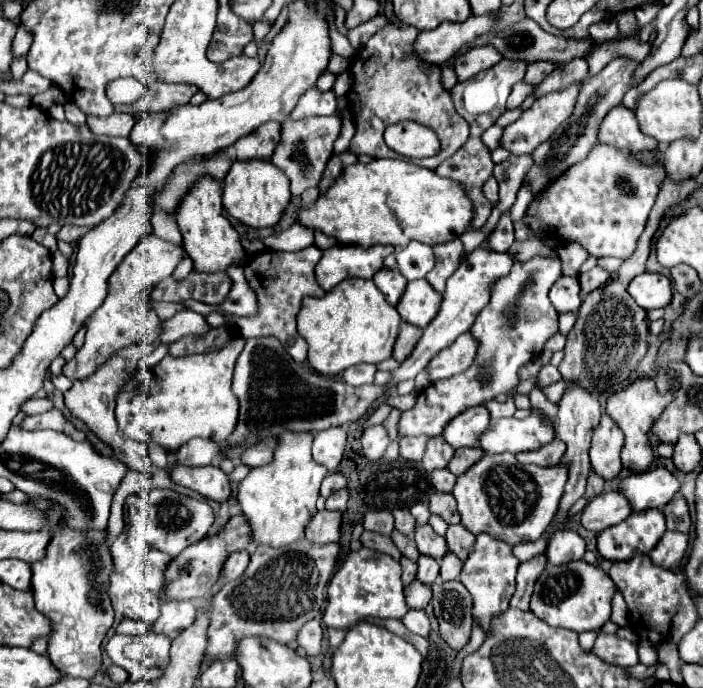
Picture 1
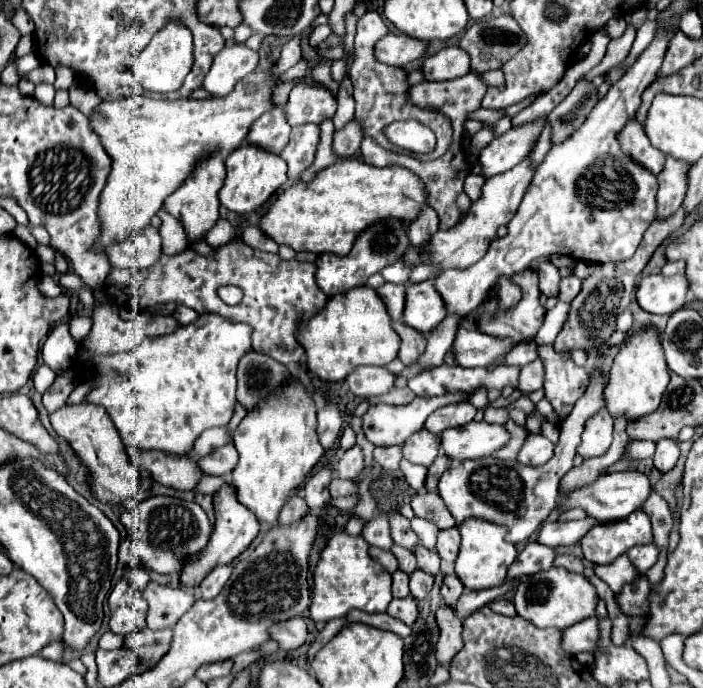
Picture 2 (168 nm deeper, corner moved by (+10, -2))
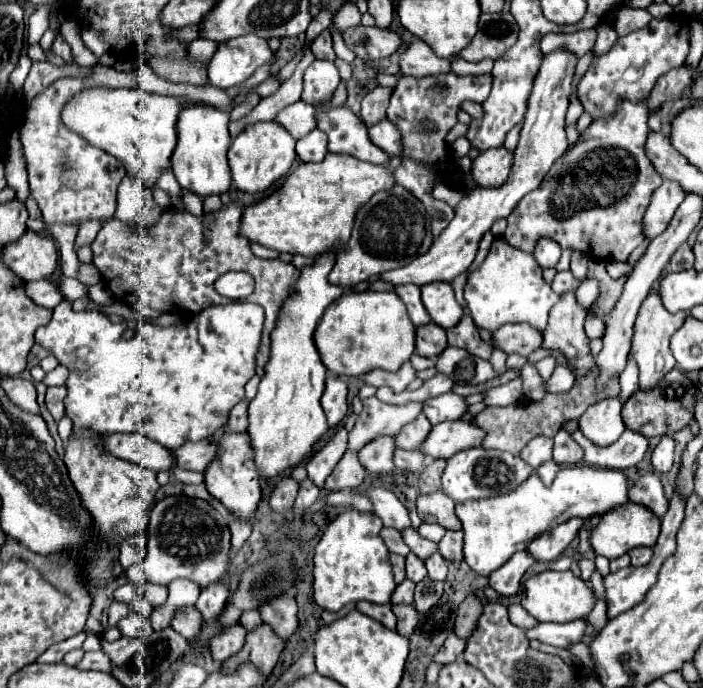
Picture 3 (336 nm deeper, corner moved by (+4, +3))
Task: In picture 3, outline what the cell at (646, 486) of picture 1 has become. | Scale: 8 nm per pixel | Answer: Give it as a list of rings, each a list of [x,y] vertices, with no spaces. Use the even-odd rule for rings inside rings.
[[[564,467],[558,471],[552,485],[544,485],[542,479],[532,473],[520,487],[508,495],[496,495],[488,499],[472,499],[456,505],[456,517],[462,521],[464,531],[464,561],[478,573],[490,575],[502,567],[516,551],[524,551],[532,539],[552,531],[556,525],[580,517],[604,515],[614,507],[628,501],[628,485],[624,473],[598,467]]]

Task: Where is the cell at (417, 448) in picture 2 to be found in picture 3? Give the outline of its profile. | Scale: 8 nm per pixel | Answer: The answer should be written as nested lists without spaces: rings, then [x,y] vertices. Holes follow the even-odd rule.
[[[418,415],[412,423],[408,423],[400,429],[400,433],[394,437],[394,443],[400,449],[418,449],[418,443],[422,443],[426,439],[430,429],[432,429],[430,421],[424,415]]]

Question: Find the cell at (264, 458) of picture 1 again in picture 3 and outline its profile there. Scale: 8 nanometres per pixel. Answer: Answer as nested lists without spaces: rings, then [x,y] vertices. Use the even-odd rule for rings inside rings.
[[[202,439],[200,443],[184,443],[184,447],[176,449],[174,461],[176,467],[180,469],[190,469],[190,471],[204,471],[206,465],[216,457],[216,441]]]

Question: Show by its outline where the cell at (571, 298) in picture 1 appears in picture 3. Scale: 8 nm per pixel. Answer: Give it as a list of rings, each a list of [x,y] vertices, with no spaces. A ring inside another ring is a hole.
[[[538,239],[534,247],[534,257],[542,269],[556,267],[560,259],[560,245],[556,245],[554,239]]]

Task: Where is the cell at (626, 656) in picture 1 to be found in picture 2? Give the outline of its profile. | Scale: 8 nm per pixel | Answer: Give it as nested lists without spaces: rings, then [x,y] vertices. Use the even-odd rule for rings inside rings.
[[[592,616],[588,620],[582,620],[582,624],[574,624],[574,628],[566,628],[562,646],[570,654],[578,652],[598,652],[598,642],[600,642],[600,628],[598,628],[598,618]]]

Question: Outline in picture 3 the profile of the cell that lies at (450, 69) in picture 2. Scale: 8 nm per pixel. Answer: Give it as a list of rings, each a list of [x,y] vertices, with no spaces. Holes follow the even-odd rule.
[[[416,39],[412,41],[406,51],[400,53],[400,73],[412,75],[412,77],[428,77],[428,75],[440,75],[450,71],[450,59],[440,59],[438,55],[432,55],[432,49]]]

